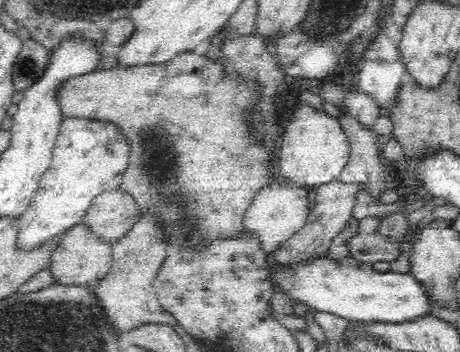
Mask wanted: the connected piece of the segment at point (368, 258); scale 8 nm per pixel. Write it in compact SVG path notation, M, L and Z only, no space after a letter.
M377 233L358 236L349 241L351 257L361 263L375 263L395 261L401 253L400 244L392 241L388 236Z

